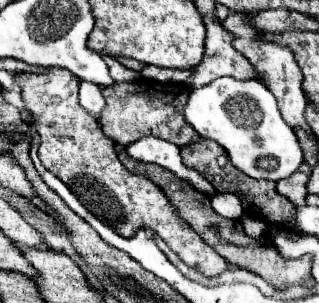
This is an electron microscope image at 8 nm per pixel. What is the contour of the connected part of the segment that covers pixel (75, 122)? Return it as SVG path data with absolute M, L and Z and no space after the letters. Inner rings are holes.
M44 68L42 72L16 72L16 84L22 88L22 100L24 100L24 108L30 112L32 116L32 128L40 134L40 148L38 148L38 156L44 168L48 168L54 176L58 176L64 184L68 184L70 192L74 192L74 196L90 210L96 214L96 218L104 220L104 224L108 224L114 232L118 232L124 238L132 238L140 228L150 228L154 234L158 234L178 256L180 260L198 270L200 274L204 274L206 278L214 278L220 276L224 270L228 270L228 262L212 248L206 246L204 240L180 218L180 214L176 212L176 208L170 204L170 200L166 198L166 194L148 178L144 176L136 176L132 172L128 172L114 150L114 142L110 138L106 138L96 122L94 116L90 116L88 110L84 110L78 104L78 86L80 80L76 74L68 72L66 68Z

